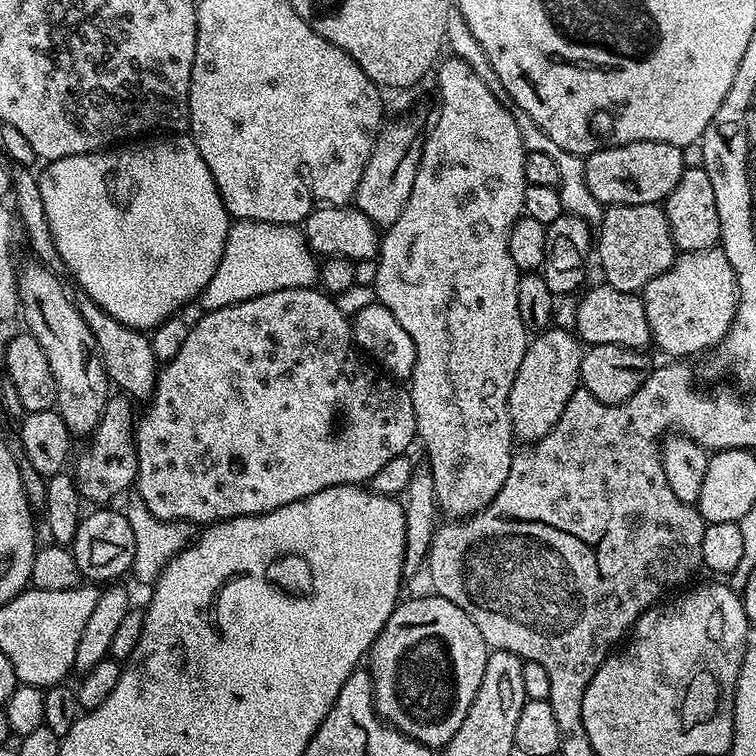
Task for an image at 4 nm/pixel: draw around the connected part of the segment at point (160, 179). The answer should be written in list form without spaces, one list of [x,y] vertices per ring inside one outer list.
[[[156,134],[151,138],[140,138],[135,142],[124,142],[119,146],[109,146],[98,152],[87,152],[77,156],[67,156],[45,163],[44,173],[40,172],[38,179],[41,188],[42,201],[48,219],[50,232],[54,238],[62,260],[67,268],[67,275],[76,279],[79,291],[88,296],[110,318],[122,322],[127,328],[151,330],[164,320],[177,315],[188,303],[199,297],[200,291],[207,286],[210,278],[214,278],[214,270],[218,270],[218,262],[222,262],[222,250],[226,250],[226,238],[230,227],[230,217],[226,206],[220,197],[218,186],[214,182],[214,174],[210,174],[210,166],[206,166],[206,158],[198,154],[198,146],[188,134]]]

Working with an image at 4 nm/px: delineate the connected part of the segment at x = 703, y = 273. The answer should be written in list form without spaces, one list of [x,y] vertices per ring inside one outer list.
[[[717,246],[710,250],[694,250],[680,252],[676,260],[658,278],[650,278],[650,282],[642,289],[642,299],[646,310],[646,322],[650,322],[652,344],[660,347],[668,358],[692,358],[707,348],[715,349],[730,330],[736,317],[736,304],[740,293],[736,290],[736,275],[730,266],[730,258],[726,258],[723,248]]]

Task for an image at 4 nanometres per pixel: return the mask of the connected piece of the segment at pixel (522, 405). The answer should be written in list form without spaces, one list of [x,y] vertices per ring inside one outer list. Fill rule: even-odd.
[[[549,327],[541,331],[529,343],[526,354],[522,354],[522,366],[518,366],[518,374],[514,374],[514,382],[510,386],[510,398],[508,399],[512,435],[517,441],[535,442],[546,434],[550,434],[550,430],[554,430],[558,418],[562,418],[562,410],[566,410],[566,402],[570,402],[576,389],[581,387],[580,367],[584,354],[585,349],[581,341],[567,327]]]

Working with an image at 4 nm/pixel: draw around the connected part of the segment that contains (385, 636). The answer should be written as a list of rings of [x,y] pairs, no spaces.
[[[427,595],[416,596],[413,600],[404,598],[397,603],[371,646],[366,668],[372,674],[372,697],[381,720],[419,744],[440,750],[448,745],[454,734],[458,734],[458,726],[466,719],[474,694],[478,694],[478,686],[482,686],[482,673],[486,671],[490,649],[478,626],[470,622],[466,610],[458,610],[454,602],[441,596]]]

